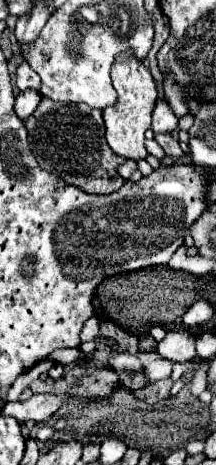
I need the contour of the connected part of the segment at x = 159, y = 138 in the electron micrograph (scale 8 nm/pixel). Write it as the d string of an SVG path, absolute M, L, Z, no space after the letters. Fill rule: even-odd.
M155 133L155 141L165 149L165 155L175 157L175 159L183 157L183 151L179 147L179 141L175 141L169 133Z

